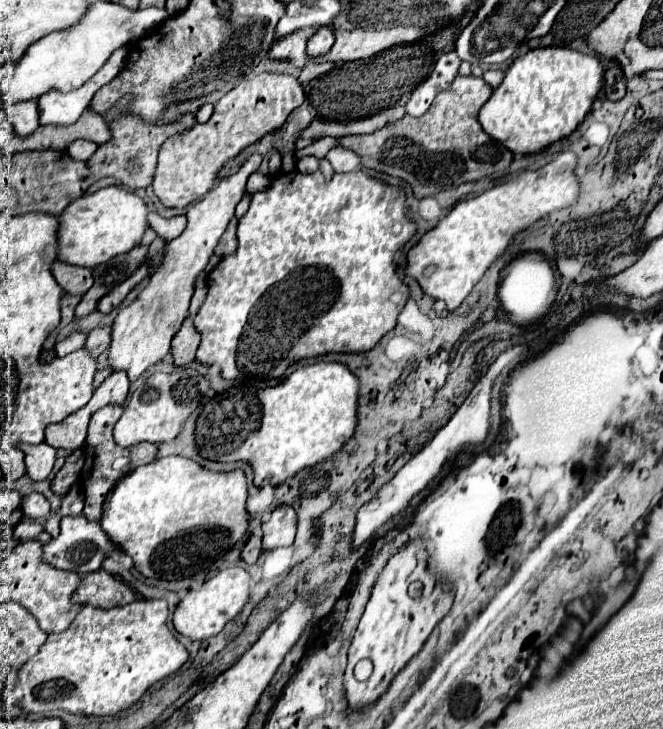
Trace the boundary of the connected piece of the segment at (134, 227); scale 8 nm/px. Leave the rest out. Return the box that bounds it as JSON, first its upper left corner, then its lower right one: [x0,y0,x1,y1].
[57,186,149,268]

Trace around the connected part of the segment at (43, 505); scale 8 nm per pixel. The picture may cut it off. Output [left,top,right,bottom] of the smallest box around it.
[21,494,51,520]

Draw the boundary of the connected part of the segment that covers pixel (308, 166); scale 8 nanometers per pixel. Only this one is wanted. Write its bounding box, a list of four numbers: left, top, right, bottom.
[297,156,319,172]

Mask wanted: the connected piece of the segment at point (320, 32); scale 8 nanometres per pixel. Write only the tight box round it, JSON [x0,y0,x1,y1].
[307,26,333,58]

